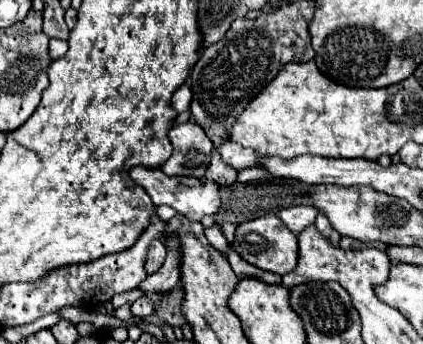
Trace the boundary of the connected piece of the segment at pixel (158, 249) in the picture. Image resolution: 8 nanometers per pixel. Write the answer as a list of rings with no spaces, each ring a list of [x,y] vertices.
[[[153,240],[151,248],[149,248],[149,254],[147,254],[147,264],[145,264],[145,270],[147,274],[153,274],[161,268],[161,264],[165,262],[165,256],[167,256],[167,248],[161,240]]]

